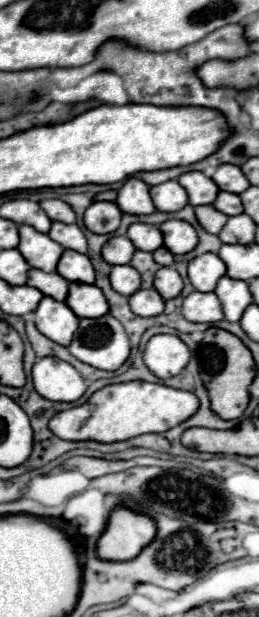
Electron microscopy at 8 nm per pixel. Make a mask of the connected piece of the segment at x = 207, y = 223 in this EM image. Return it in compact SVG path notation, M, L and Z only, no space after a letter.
M208 204L208 206L196 206L194 210L196 210L198 222L210 234L218 234L222 230L222 226L228 222L228 216L222 214L220 210L216 210L212 204Z

